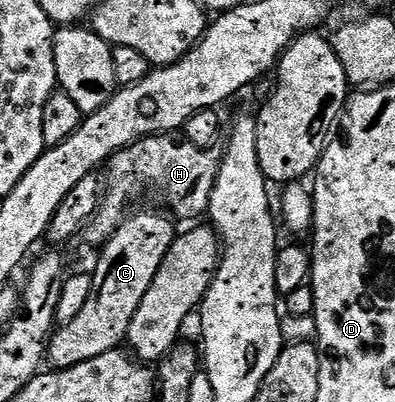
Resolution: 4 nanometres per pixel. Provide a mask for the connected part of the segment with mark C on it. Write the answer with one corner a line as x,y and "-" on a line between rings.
136,213
133,217
131,214
122,222
119,231
99,250
100,262
96,265
96,271
91,274
92,293
83,304
82,311
78,312
70,322
59,326
48,339
46,361
53,370
78,367
78,363
98,359
98,355
106,355
106,351
119,349
127,342
134,311
138,311
138,303
142,303
146,291
150,291
150,283
154,283
158,267
162,267
162,259
166,259
166,251
178,236
177,222
171,216
160,213

